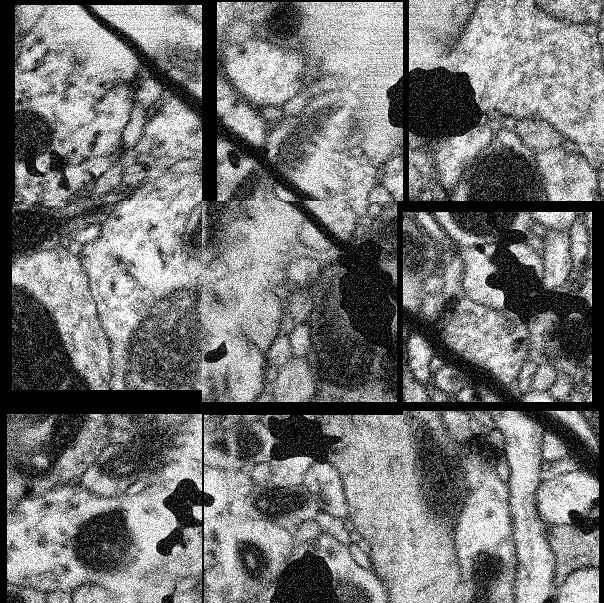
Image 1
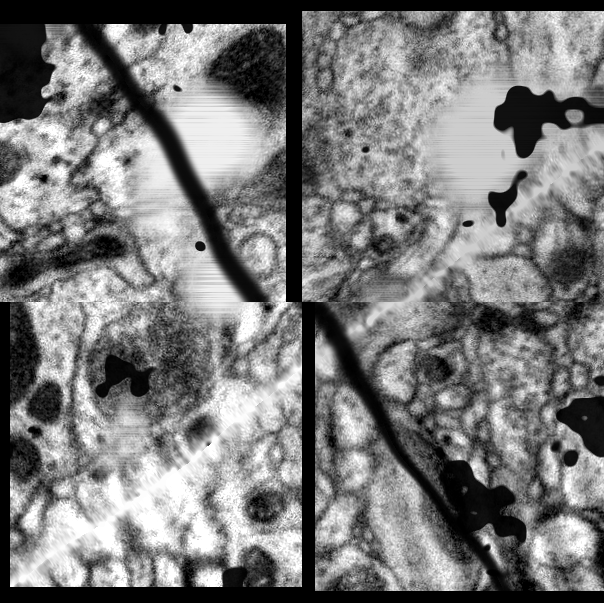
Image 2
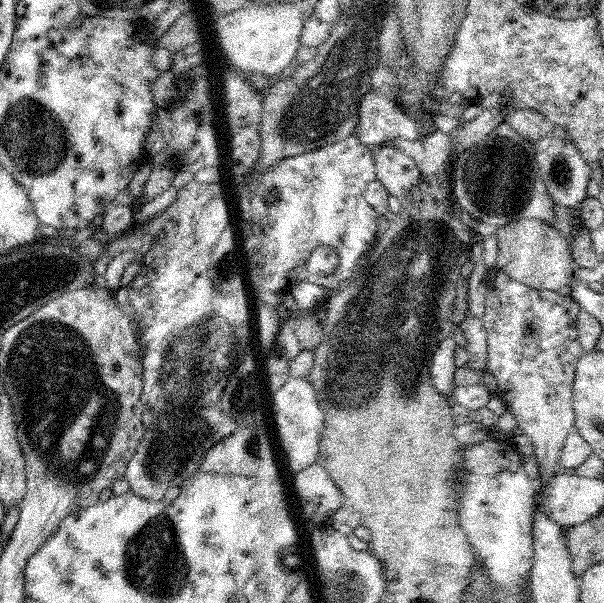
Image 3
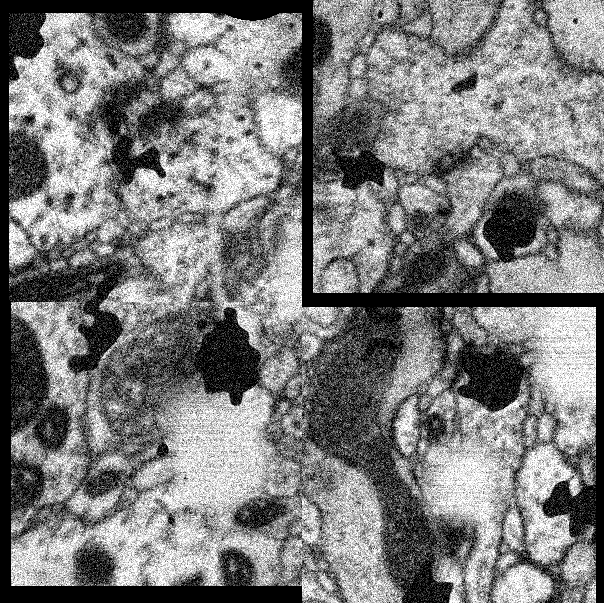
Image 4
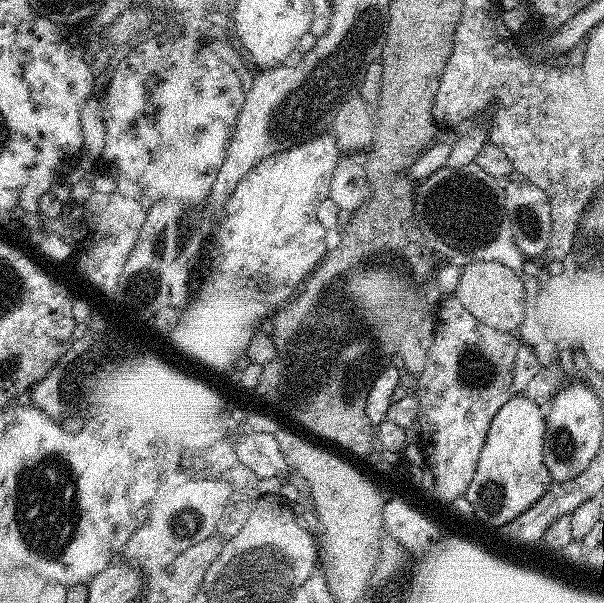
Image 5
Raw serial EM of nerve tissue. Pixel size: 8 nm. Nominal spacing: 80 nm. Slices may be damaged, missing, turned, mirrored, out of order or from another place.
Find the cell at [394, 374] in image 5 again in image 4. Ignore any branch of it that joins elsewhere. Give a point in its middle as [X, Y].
[408, 424]

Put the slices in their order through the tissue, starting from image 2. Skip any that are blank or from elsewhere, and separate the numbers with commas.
2, 4, 1, 3, 5

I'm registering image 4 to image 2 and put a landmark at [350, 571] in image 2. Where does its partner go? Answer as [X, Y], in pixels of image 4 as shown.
[306, 600]

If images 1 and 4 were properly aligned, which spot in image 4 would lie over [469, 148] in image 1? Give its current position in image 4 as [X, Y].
[484, 177]

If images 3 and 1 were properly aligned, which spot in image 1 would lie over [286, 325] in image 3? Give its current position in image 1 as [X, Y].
[281, 297]

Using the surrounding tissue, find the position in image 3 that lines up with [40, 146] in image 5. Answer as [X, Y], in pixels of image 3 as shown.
[106, 154]

